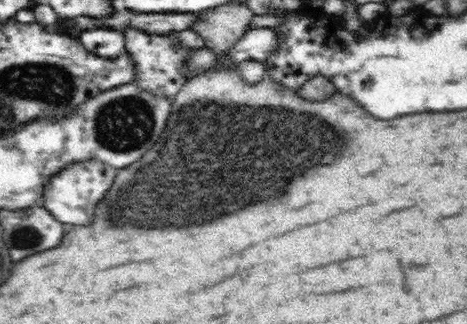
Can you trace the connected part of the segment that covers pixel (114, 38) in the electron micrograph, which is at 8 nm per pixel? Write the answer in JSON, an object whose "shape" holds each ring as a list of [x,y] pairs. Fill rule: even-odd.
{"shape":[[[87,30],[79,36],[79,42],[93,52],[93,55],[101,56],[101,58],[117,58],[121,56],[125,50],[125,39],[121,32],[113,32],[113,30]]]}

